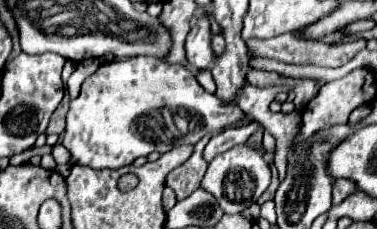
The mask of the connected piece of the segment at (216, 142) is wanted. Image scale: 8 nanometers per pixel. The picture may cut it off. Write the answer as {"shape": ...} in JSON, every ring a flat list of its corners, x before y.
{"shape":[[257,121,245,125,245,127,237,127,237,129,225,129,217,135,211,137,211,141,207,143,205,151,203,151,203,159,205,161,211,161,213,157,217,157,219,153,235,147,235,145,241,145,241,143,247,143,247,139,259,129,261,125]]}

